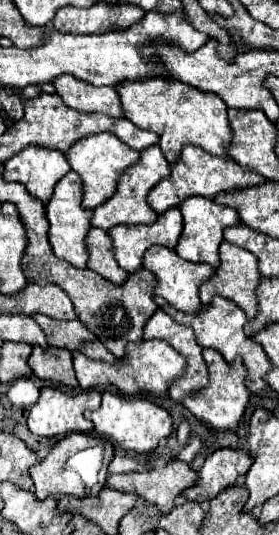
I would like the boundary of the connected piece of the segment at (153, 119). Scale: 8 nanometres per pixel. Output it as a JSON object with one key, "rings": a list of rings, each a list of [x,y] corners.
{"rings":[[[152,77],[148,81],[122,81],[116,85],[116,93],[122,103],[124,117],[140,129],[150,129],[160,135],[158,147],[168,163],[180,157],[182,145],[198,145],[212,155],[226,155],[226,143],[232,141],[228,127],[226,105],[214,93],[204,93],[192,85],[176,79]]]}

